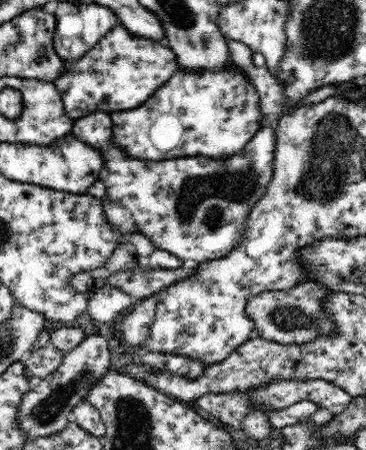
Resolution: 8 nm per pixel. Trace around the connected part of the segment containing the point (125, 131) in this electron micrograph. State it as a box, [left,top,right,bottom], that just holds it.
[108,65,264,161]

